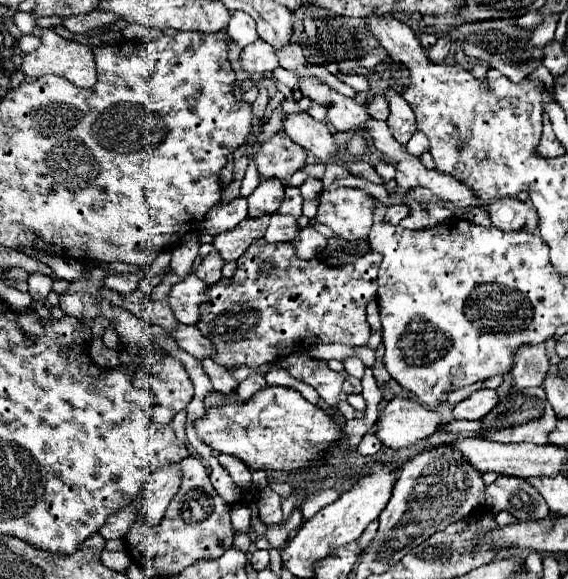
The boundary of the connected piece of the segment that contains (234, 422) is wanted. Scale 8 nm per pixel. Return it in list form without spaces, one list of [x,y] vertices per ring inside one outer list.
[[[265,386],[249,400],[239,400],[237,390],[223,396],[223,404],[207,408],[205,416],[195,420],[197,436],[211,450],[231,454],[249,468],[293,472],[309,466],[341,438],[339,426],[319,406],[307,402],[293,388]]]

